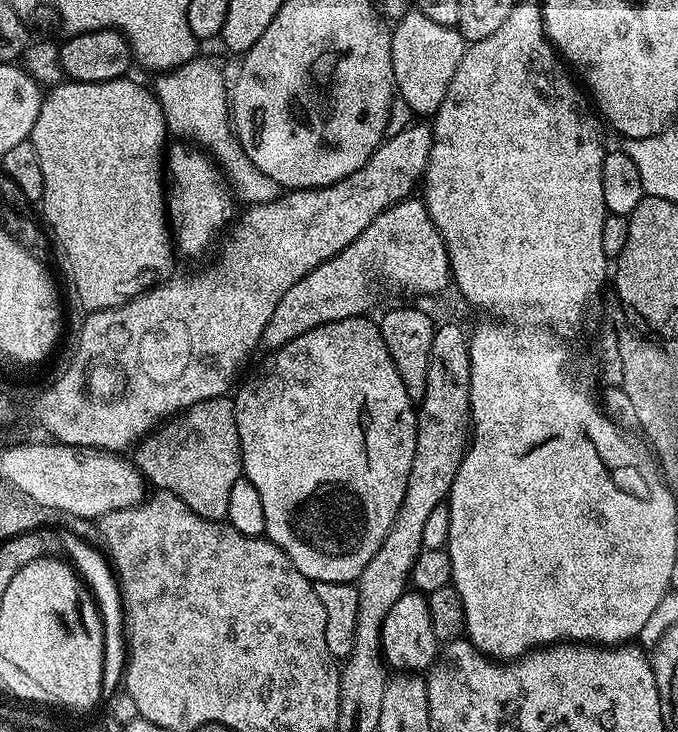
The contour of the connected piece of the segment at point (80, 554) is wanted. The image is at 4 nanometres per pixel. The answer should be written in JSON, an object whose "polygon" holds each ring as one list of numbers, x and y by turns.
{"polygon":[[56,530,54,544,46,544,46,558,59,558,69,564,88,588,96,609,100,612,104,627,104,669,102,670,101,697,107,698,121,691,126,667,126,633,124,630,124,603,120,597,120,584,116,581,114,569,99,547,87,544,76,536,67,536,64,530]]}

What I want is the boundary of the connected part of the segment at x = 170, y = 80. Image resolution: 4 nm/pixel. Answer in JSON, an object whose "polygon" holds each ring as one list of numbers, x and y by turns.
{"polygon":[[197,58,186,63,181,68,172,69,170,72,159,73,153,80,152,91,156,95,156,100,162,106,164,120,168,124,168,129,177,137,190,139,193,143,199,144,203,149,209,150,211,155,221,164,225,175,232,180,232,190,235,197,246,201,247,205,268,204,282,194,280,184,274,182,258,170,248,155,242,150,239,140,234,138,230,115,230,94,228,91,228,81,226,82,221,70,212,62]]}

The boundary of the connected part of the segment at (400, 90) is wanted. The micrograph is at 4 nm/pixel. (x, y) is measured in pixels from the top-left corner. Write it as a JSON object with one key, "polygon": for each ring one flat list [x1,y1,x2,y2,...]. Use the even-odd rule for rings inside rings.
{"polygon":[[409,10,403,17,395,21,392,28,392,69,394,70,394,88,398,96,406,102,413,117,432,118,442,106,442,98,446,98,446,90,450,90,450,82,454,82,454,72,458,70,458,62,462,62,462,54,466,41,459,27,439,25,426,18,417,10]]}

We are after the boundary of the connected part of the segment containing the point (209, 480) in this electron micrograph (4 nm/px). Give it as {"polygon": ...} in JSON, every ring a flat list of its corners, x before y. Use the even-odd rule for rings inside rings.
{"polygon":[[227,395,198,402,163,421,155,431,139,441,135,452,136,469,151,487,153,484,153,489,174,493,178,498,182,498,182,502,186,502,186,506,190,506,190,510,194,510,194,514,206,520,223,521,227,517,230,489,234,487,234,482,242,479,236,410,233,401]]}

